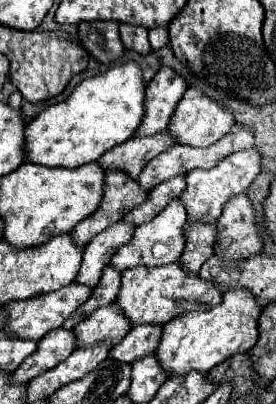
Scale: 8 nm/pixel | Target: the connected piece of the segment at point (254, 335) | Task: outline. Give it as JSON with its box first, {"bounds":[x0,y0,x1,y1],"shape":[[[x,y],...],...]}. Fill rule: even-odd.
{"bounds":[156,290,260,376],"shape":[[[228,290],[218,306],[204,312],[184,314],[174,318],[162,328],[156,358],[168,376],[186,376],[196,370],[200,374],[210,372],[234,354],[248,352],[258,340],[258,316],[260,308],[246,290]]]}

